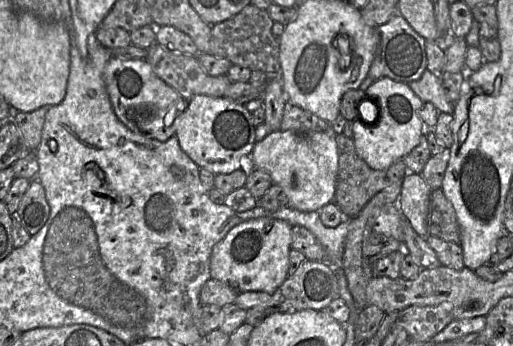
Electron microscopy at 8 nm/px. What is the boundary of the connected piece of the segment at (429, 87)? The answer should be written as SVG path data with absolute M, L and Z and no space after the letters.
M426 69L420 79L408 85L424 103L432 103L439 112L453 114L454 103L446 96L439 75Z

